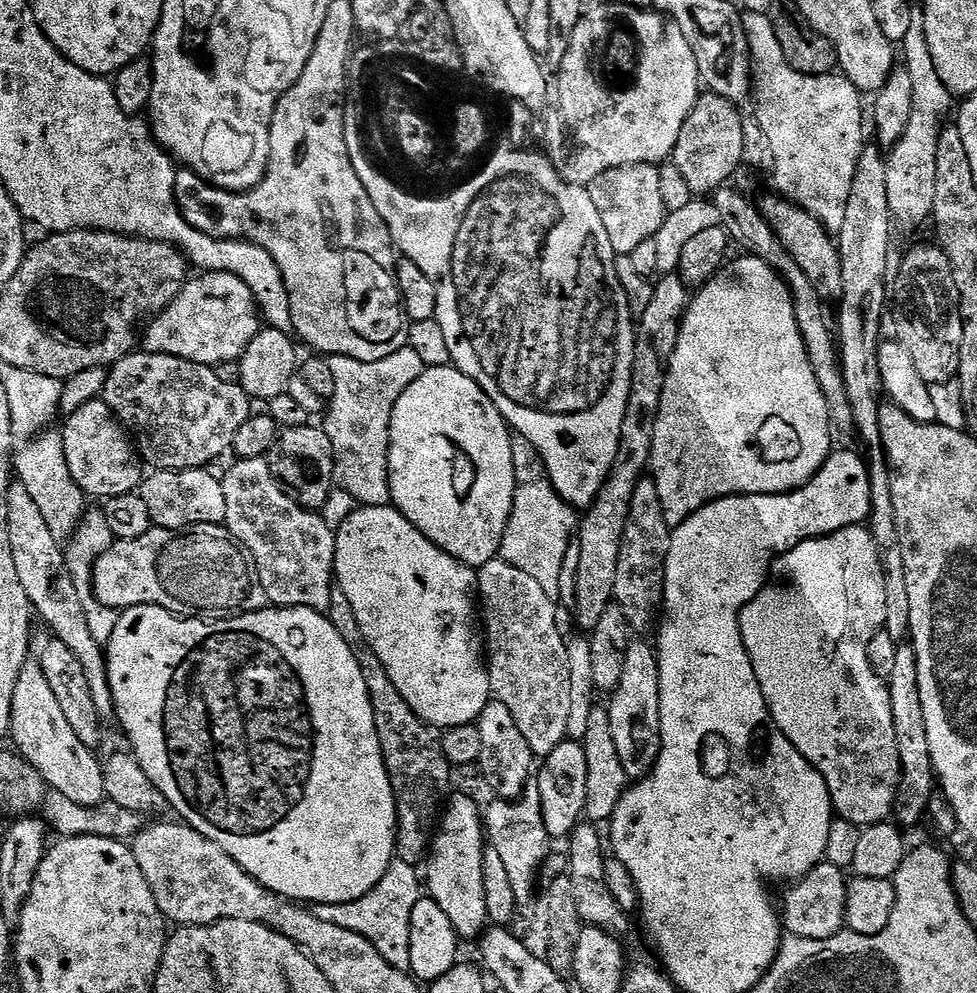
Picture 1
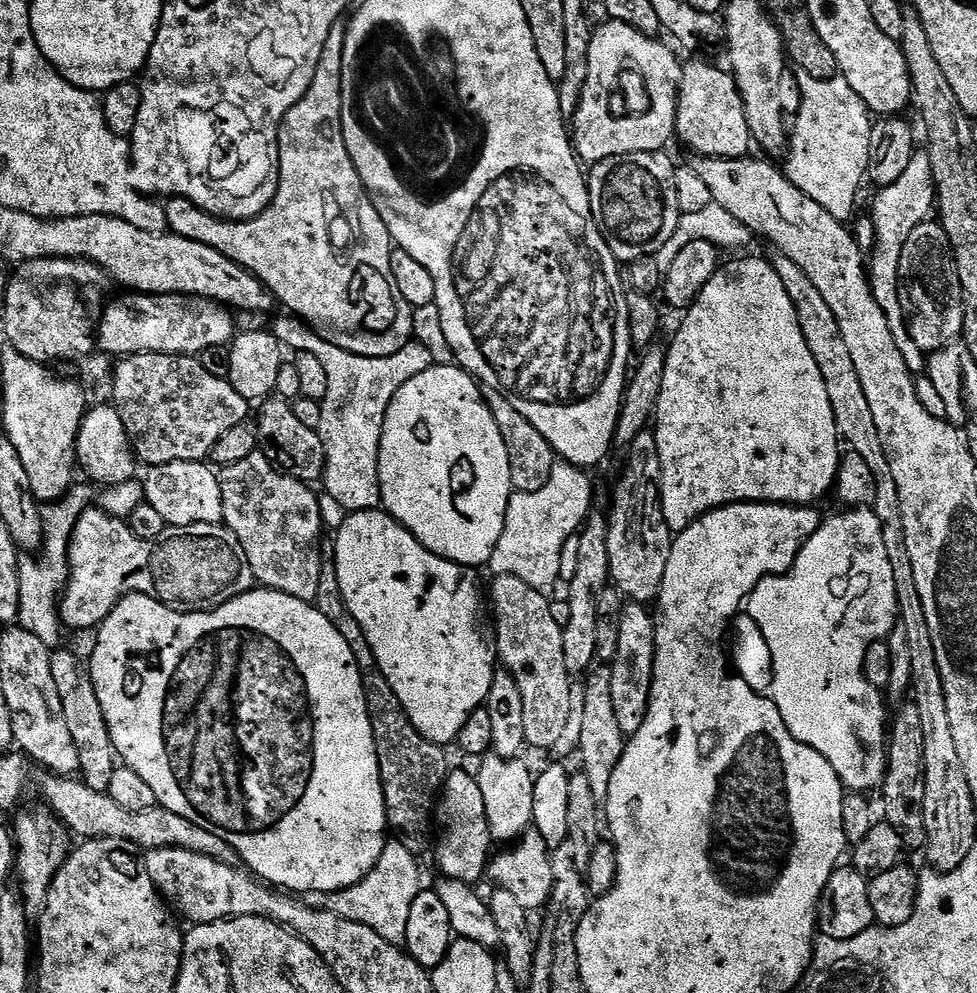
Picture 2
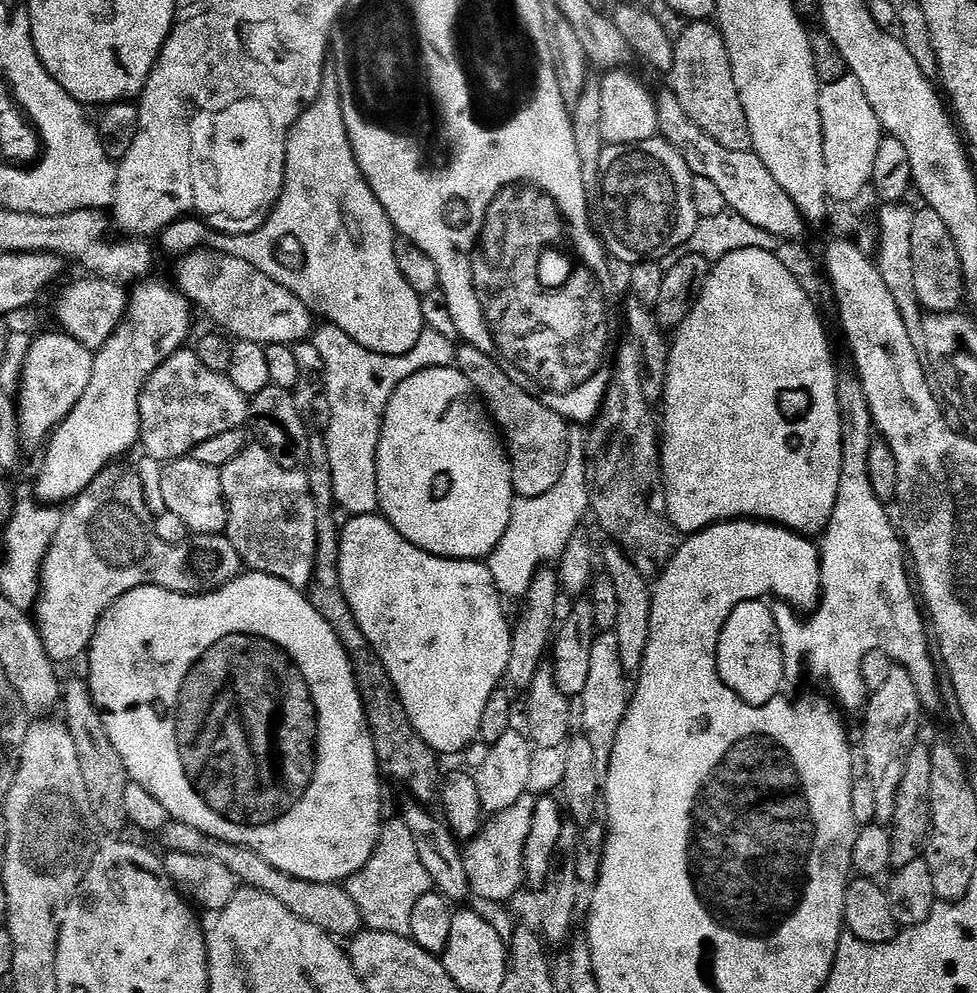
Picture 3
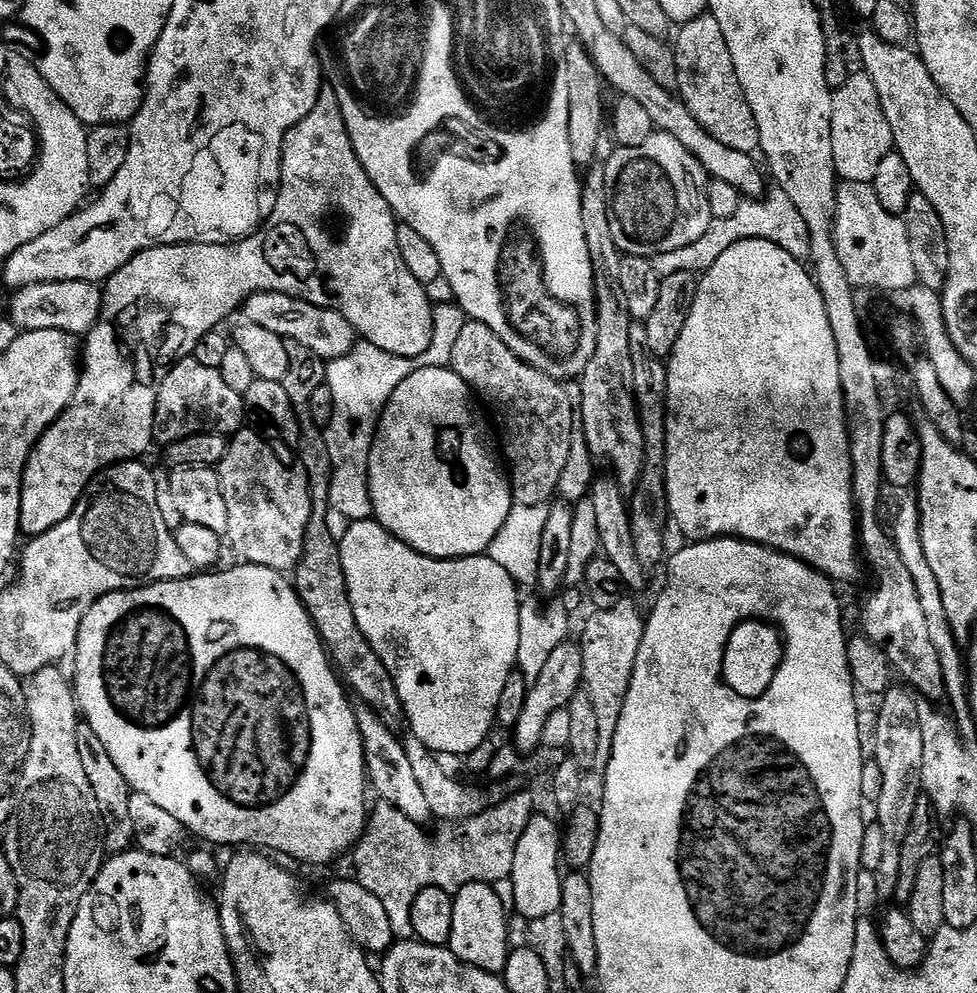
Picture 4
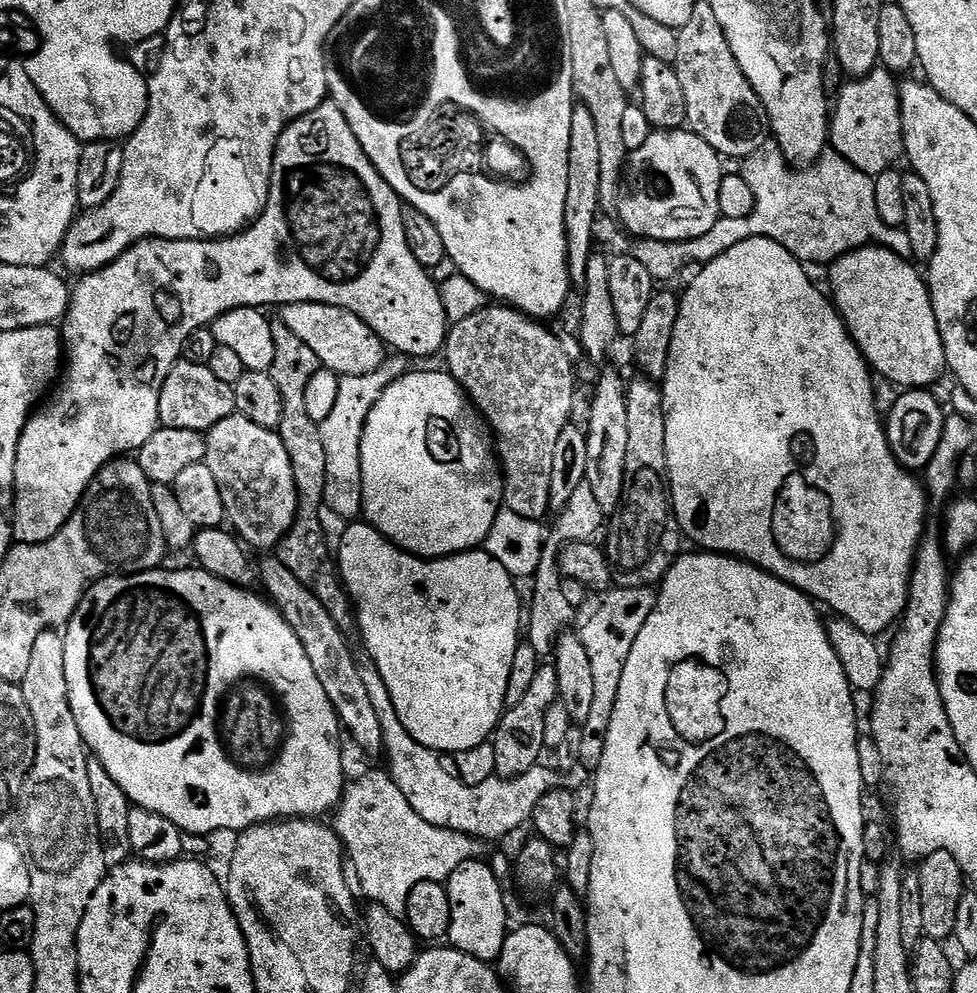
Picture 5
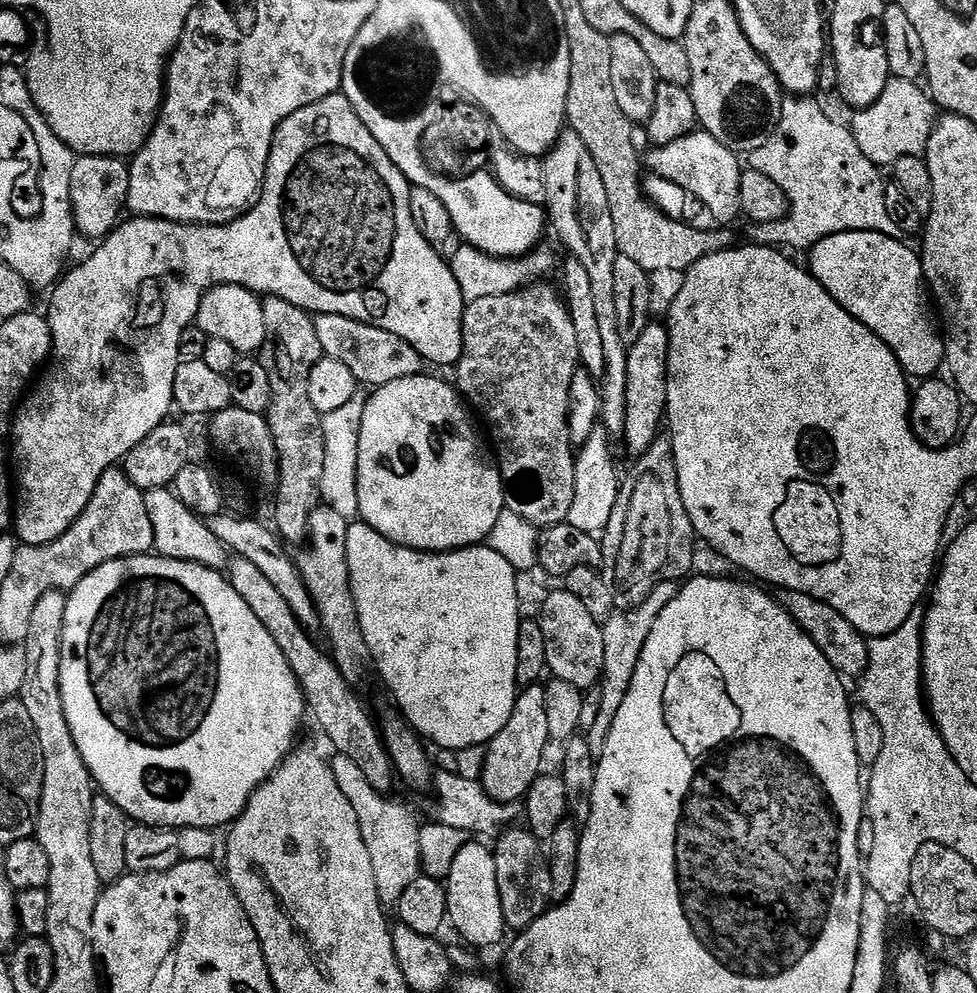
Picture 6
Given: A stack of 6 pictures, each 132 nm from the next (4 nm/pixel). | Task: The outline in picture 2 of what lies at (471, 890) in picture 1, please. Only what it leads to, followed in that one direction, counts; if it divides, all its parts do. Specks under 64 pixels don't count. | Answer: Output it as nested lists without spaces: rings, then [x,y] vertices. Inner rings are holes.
[[[449,771],[444,780],[444,786],[438,797],[436,807],[436,822],[438,833],[434,844],[436,860],[445,879],[462,881],[468,885],[475,885],[487,873],[490,860],[490,846],[492,839],[487,826],[484,799],[480,791],[477,777],[470,771]]]

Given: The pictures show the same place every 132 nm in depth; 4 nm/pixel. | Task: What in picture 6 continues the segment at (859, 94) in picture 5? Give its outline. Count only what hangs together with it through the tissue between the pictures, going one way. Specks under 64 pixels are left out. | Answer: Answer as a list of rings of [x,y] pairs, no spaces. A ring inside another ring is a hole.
[[[892,78],[889,79],[886,90],[882,90],[882,98],[878,98],[878,102],[874,102],[869,108],[859,109],[853,116],[856,117],[850,120],[852,136],[858,142],[862,154],[866,154],[866,158],[870,158],[870,162],[877,166],[891,166],[898,162],[898,158],[924,156],[927,153],[932,130],[936,127],[938,109],[931,95],[917,81]]]

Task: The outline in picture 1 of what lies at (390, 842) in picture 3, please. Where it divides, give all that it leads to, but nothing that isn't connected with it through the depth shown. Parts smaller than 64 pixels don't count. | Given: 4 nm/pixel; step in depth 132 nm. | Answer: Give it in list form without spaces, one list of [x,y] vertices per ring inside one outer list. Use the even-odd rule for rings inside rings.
[[[393,859],[392,864],[382,874],[382,882],[362,898],[345,904],[317,904],[314,911],[322,922],[332,922],[342,926],[342,930],[352,930],[360,934],[398,970],[408,972],[410,964],[410,918],[414,906],[422,897],[422,876],[417,865]],[[418,872],[418,873],[416,873]]]

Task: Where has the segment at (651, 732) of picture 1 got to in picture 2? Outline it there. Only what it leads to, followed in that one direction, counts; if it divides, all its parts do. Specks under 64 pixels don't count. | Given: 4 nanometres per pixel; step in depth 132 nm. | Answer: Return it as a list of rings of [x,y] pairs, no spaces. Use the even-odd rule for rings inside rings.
[[[625,603],[621,627],[618,629],[617,653],[610,661],[610,690],[613,697],[614,714],[618,726],[626,736],[641,728],[649,708],[649,694],[652,689],[654,654],[656,653],[656,627],[653,615],[645,605]]]

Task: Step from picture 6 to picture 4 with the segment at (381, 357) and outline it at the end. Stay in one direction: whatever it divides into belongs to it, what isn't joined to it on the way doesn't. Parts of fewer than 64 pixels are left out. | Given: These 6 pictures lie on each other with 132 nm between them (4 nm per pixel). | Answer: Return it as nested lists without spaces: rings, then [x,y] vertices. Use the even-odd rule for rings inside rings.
[[[256,292],[244,301],[243,312],[243,319],[247,323],[260,326],[262,330],[270,330],[270,334],[278,334],[285,342],[301,344],[324,362],[342,358],[354,347],[352,328],[337,312],[308,304],[296,296],[287,296],[281,292]]]

